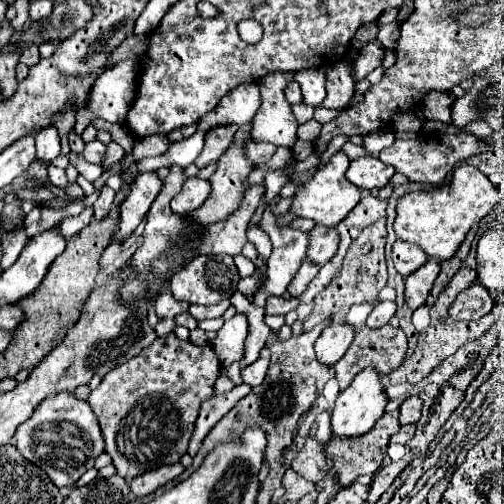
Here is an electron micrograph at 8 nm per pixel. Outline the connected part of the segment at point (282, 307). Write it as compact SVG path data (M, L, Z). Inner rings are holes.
M268 297L266 299L266 315L286 315L290 309L294 309L294 307L298 307L298 299L296 297L292 297L292 299L288 299L288 301L284 301L282 297Z

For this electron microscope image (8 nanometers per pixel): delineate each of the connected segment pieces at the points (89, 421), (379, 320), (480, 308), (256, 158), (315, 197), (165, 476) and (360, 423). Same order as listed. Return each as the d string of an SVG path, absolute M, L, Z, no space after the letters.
M58 393L44 399L34 415L16 429L16 447L22 455L38 465L50 481L60 487L76 487L76 481L94 467L94 461L104 453L104 439L98 419L86 401L78 401L74 393Z
M380 301L380 303L376 303L374 311L370 313L366 325L368 325L370 329L384 327L384 325L390 323L390 319L394 317L394 313L396 313L396 303L392 303L392 301Z
M474 283L456 297L448 313L456 321L476 321L484 317L488 311L492 311L492 307L494 307L494 299L490 297L490 291Z
M250 141L244 145L246 157L250 159L250 163L254 165L264 165L272 159L272 155L276 153L276 147L270 143L258 143L258 141Z
M340 151L336 153L330 163L318 171L304 187L302 191L298 189L296 197L294 197L294 205L290 211L294 211L296 215L300 217L306 217L306 219L314 219L316 223L320 225L326 225L326 227L336 227L340 221L344 221L348 217L348 213L360 203L362 199L362 191L358 187L354 187L348 179L346 179L346 171L348 171L348 157Z
M180 463L176 465L162 465L158 469L152 469L152 471L146 471L138 477L132 479L130 483L130 489L136 497L146 497L150 493L154 493L158 487L166 485L168 481L172 481L174 477L178 477L180 473L184 471L184 467Z
M366 367L366 371L358 373L356 379L344 391L340 391L340 395L334 403L332 419L330 419L332 433L338 437L354 437L354 435L362 435L362 433L370 431L374 427L374 423L382 417L386 405L388 405L388 397L386 397L384 385L380 383L378 371L372 371L372 367Z

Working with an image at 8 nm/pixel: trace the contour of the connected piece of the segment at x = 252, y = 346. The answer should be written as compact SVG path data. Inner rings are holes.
M236 291L229 299L237 312L243 312L248 319L249 335L246 337L246 347L244 347L244 359L242 367L254 363L260 357L260 349L266 345L266 339L270 335L270 327L264 323L264 308L254 306L244 295Z

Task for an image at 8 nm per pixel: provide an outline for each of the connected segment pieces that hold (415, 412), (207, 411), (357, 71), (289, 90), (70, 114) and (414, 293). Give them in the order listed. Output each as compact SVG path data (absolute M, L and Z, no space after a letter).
M408 397L400 405L400 423L402 425L414 425L420 419L422 413L422 399L420 397Z
M242 383L242 385L236 385L230 393L222 393L222 395L216 395L216 397L210 397L202 403L200 407L200 415L198 415L198 421L196 421L196 429L194 429L194 435L190 439L190 447L188 447L188 453L194 457L204 441L204 437L208 435L208 431L242 399L250 393L250 385Z
M370 41L368 45L364 45L354 63L354 79L356 81L364 79L372 69L382 65L382 59L384 59L384 47L378 41Z
M290 81L284 89L284 95L286 95L286 101L288 103L302 103L302 93L300 93L300 87L296 81Z
M68 109L66 113L62 113L62 115L56 115L56 119L54 119L56 123L54 123L54 127L60 131L60 141L62 141L62 155L68 155L70 153L70 147L68 147L68 133L70 133L70 129L74 127L74 109Z
M430 259L418 271L414 271L414 275L406 277L406 303L410 309L418 309L426 303L438 273L440 273L440 263L436 259Z

